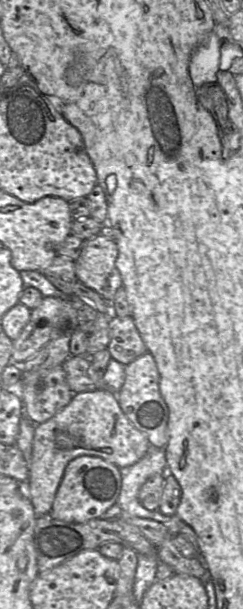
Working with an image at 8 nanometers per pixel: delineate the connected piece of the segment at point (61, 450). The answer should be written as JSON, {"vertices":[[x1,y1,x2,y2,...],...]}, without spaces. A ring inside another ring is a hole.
{"vertices":[[96,389,73,394,68,405,34,428,29,478,24,486,36,516,51,512,64,470,74,458,82,455,97,456,123,468,138,462,150,448,147,437,122,412,116,392]]}

